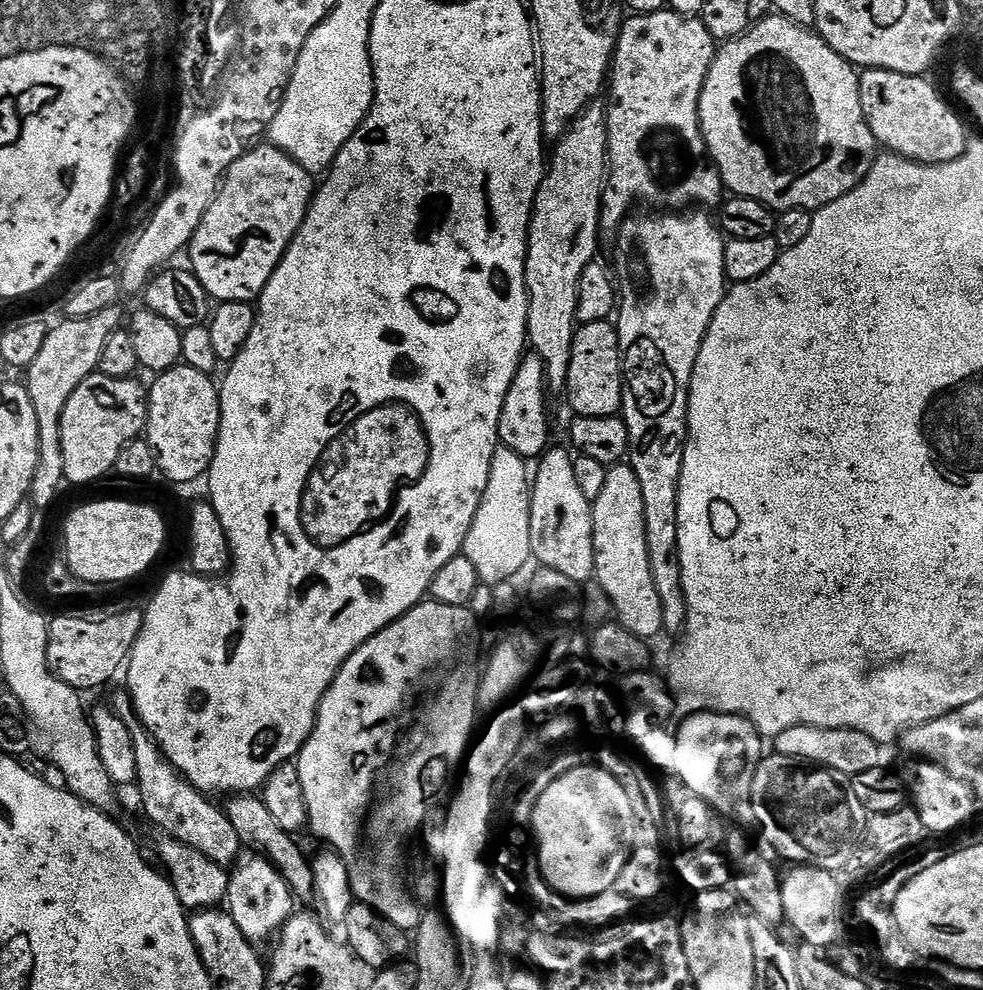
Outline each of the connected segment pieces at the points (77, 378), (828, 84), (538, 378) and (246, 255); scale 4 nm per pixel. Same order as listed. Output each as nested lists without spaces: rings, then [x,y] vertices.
[[[113,306],[102,310],[98,314],[90,314],[85,320],[74,320],[64,318],[61,324],[53,323],[46,334],[46,342],[42,342],[42,350],[38,358],[26,369],[26,387],[30,394],[30,402],[34,406],[34,418],[38,420],[38,462],[40,465],[34,470],[34,482],[30,493],[30,503],[33,509],[48,508],[56,500],[60,487],[65,487],[64,479],[64,455],[62,454],[62,414],[66,410],[66,402],[86,377],[93,375],[100,367],[102,346],[106,346],[106,338],[121,327],[122,320],[119,320],[119,307]]]
[[[769,14],[763,20],[753,24],[739,39],[729,40],[717,51],[712,61],[712,69],[704,80],[704,89],[700,95],[700,129],[704,131],[704,143],[708,145],[711,159],[720,171],[725,189],[729,193],[757,200],[776,212],[785,212],[791,208],[815,210],[842,198],[854,186],[861,184],[866,174],[878,159],[878,145],[866,118],[862,114],[860,101],[860,78],[857,69],[843,60],[827,42],[811,27],[795,24],[779,14]]]
[[[535,354],[525,355],[512,379],[506,402],[500,411],[498,434],[500,444],[514,450],[514,454],[532,462],[544,455],[550,447],[548,441],[548,376],[544,372],[542,358]]]
[[[275,146],[253,147],[228,167],[216,199],[202,218],[190,245],[192,264],[190,270],[198,282],[208,291],[213,301],[255,301],[260,291],[270,282],[274,270],[286,254],[290,242],[298,234],[308,213],[308,205],[314,195],[313,173],[307,172],[298,162],[290,159],[283,150]]]

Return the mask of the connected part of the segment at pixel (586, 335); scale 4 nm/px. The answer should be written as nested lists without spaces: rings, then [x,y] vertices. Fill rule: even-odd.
[[[599,320],[579,325],[572,336],[572,349],[568,362],[568,383],[566,397],[576,416],[614,416],[624,407],[624,389],[622,379],[622,361],[620,359],[620,335],[616,332],[615,323]]]

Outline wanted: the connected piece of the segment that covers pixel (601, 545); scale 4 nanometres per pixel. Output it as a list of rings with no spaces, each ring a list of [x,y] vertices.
[[[621,462],[608,468],[606,486],[602,486],[602,494],[592,501],[592,525],[595,583],[612,603],[618,623],[630,630],[630,634],[651,641],[652,636],[664,632],[662,601],[658,598],[658,589],[654,587],[654,578],[650,574],[642,486],[638,486],[638,474],[634,474],[631,463]]]

